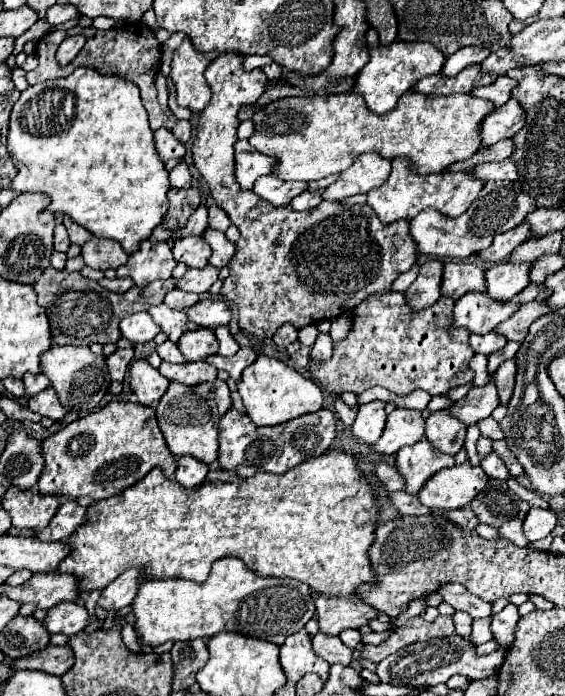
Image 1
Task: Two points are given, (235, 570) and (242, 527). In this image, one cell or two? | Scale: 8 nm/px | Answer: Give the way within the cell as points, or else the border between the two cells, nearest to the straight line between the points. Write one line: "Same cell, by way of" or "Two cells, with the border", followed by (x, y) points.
Two cells, with the border (182, 579), (205, 582), (211, 572), (212, 564), (216, 560), (225, 557), (239, 558), (250, 570), (264, 578), (290, 578)

